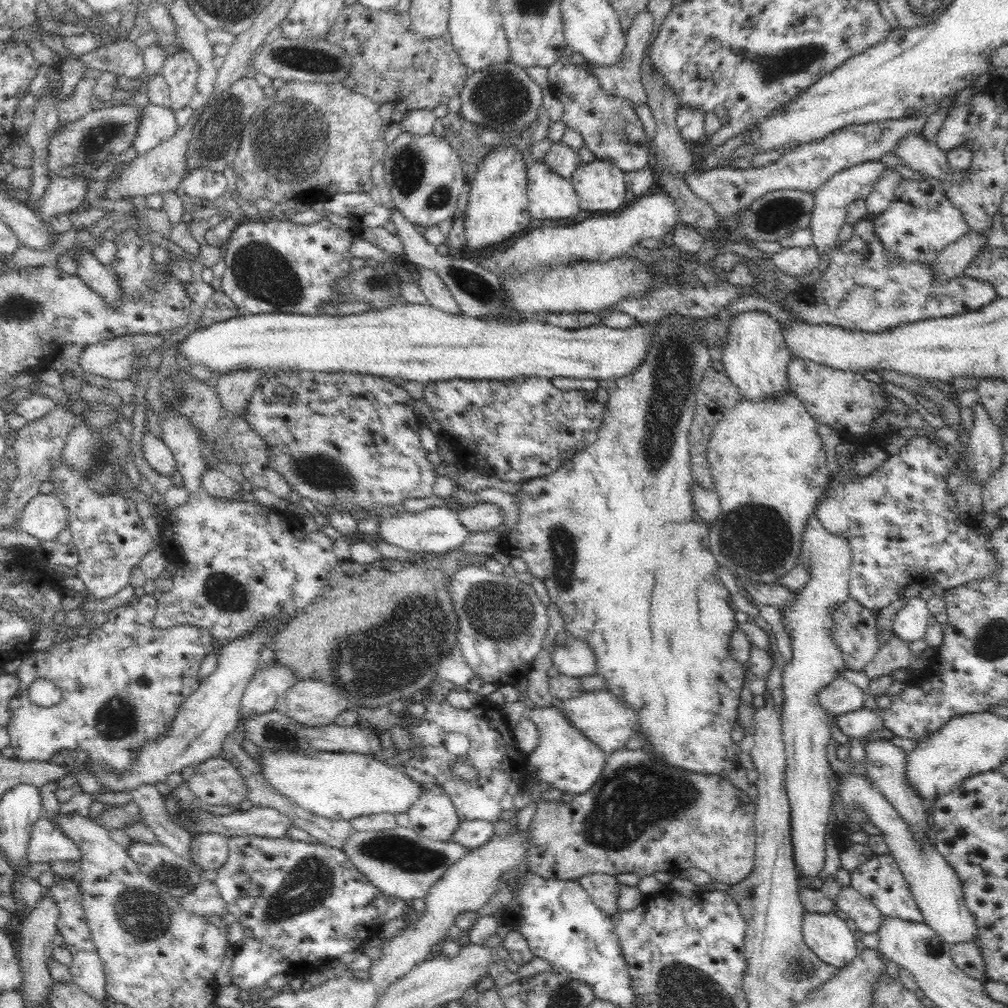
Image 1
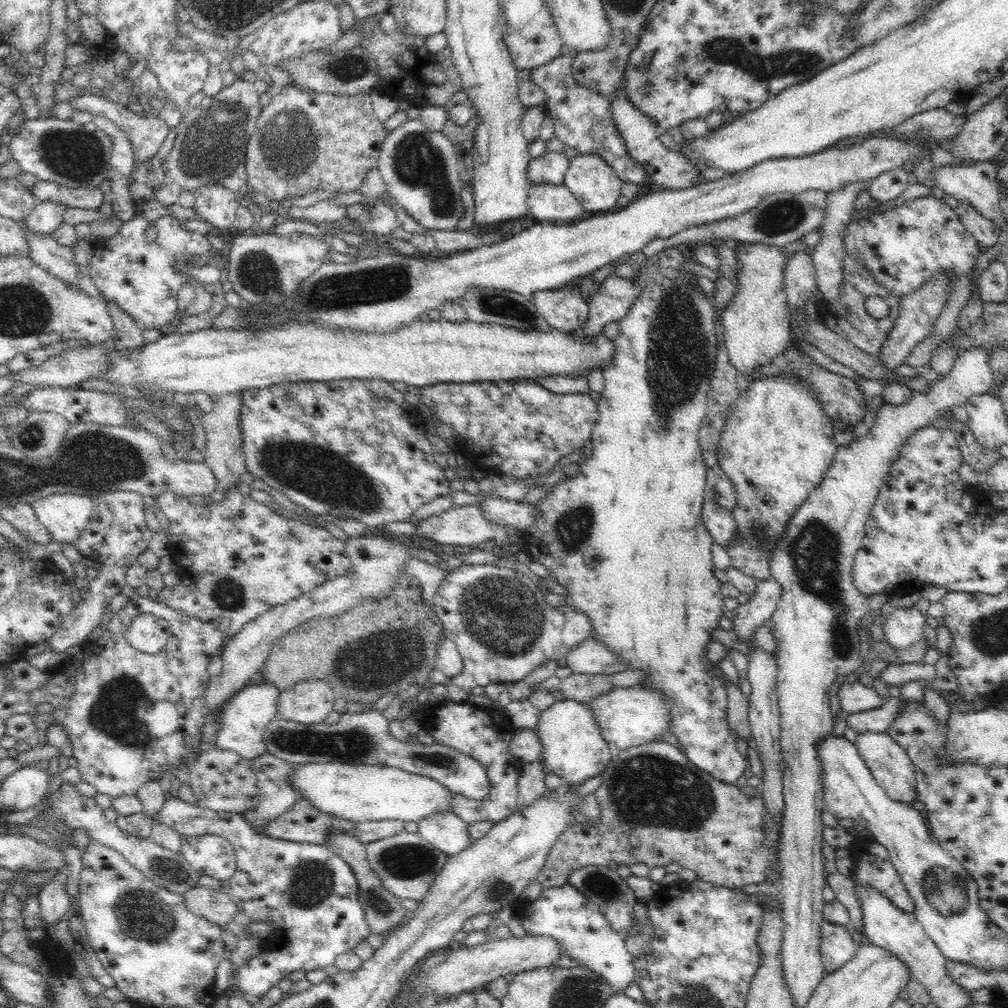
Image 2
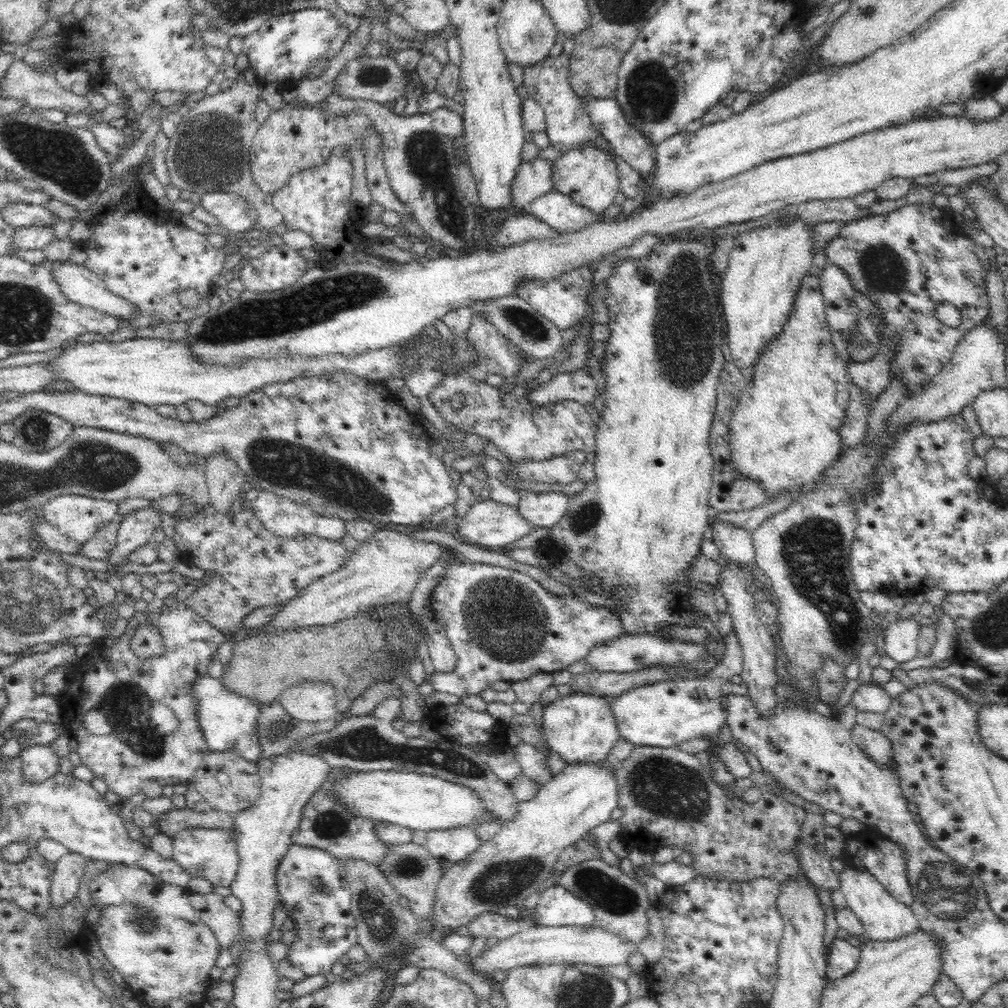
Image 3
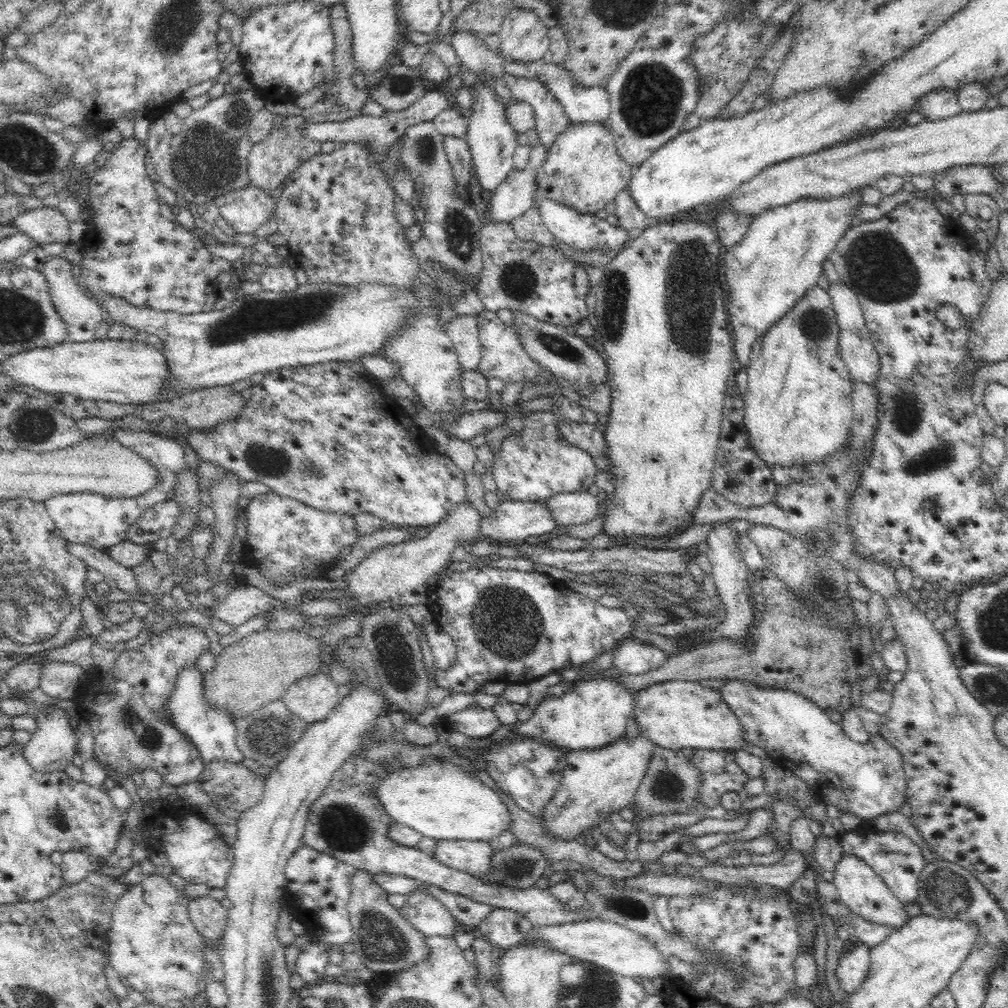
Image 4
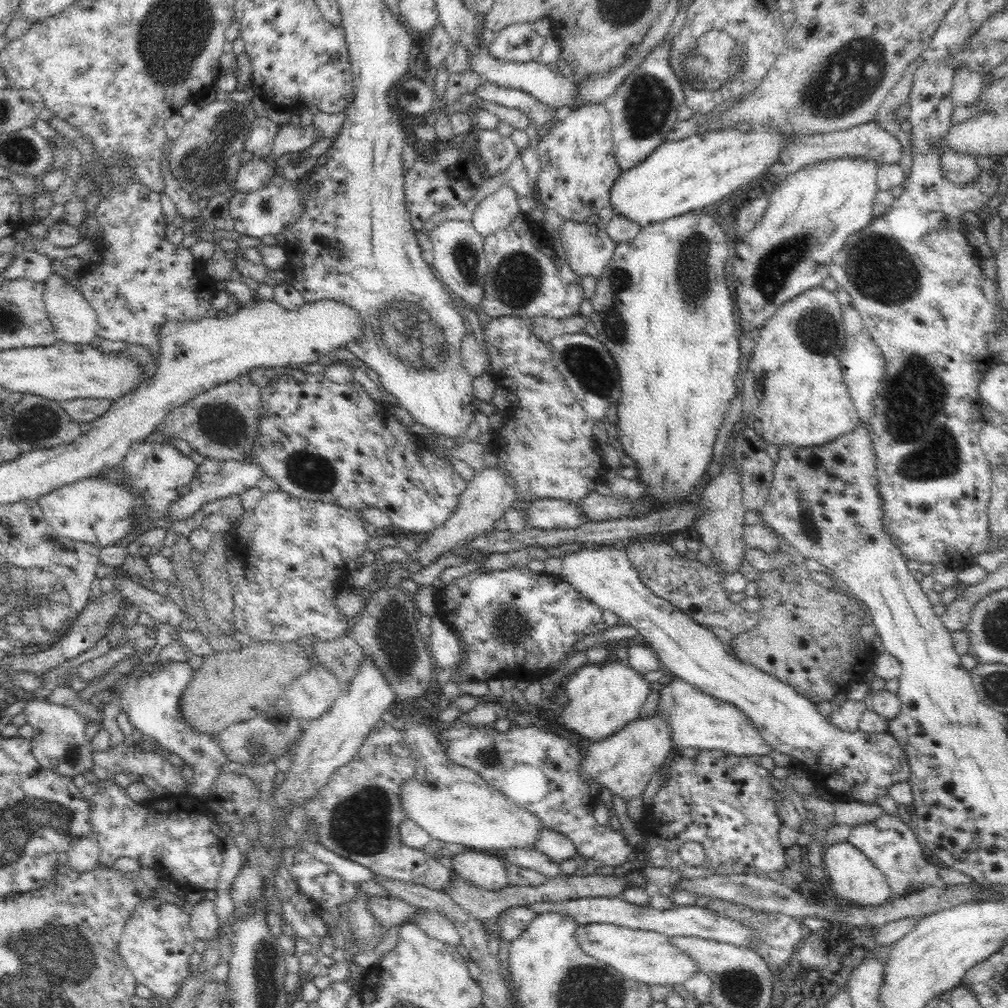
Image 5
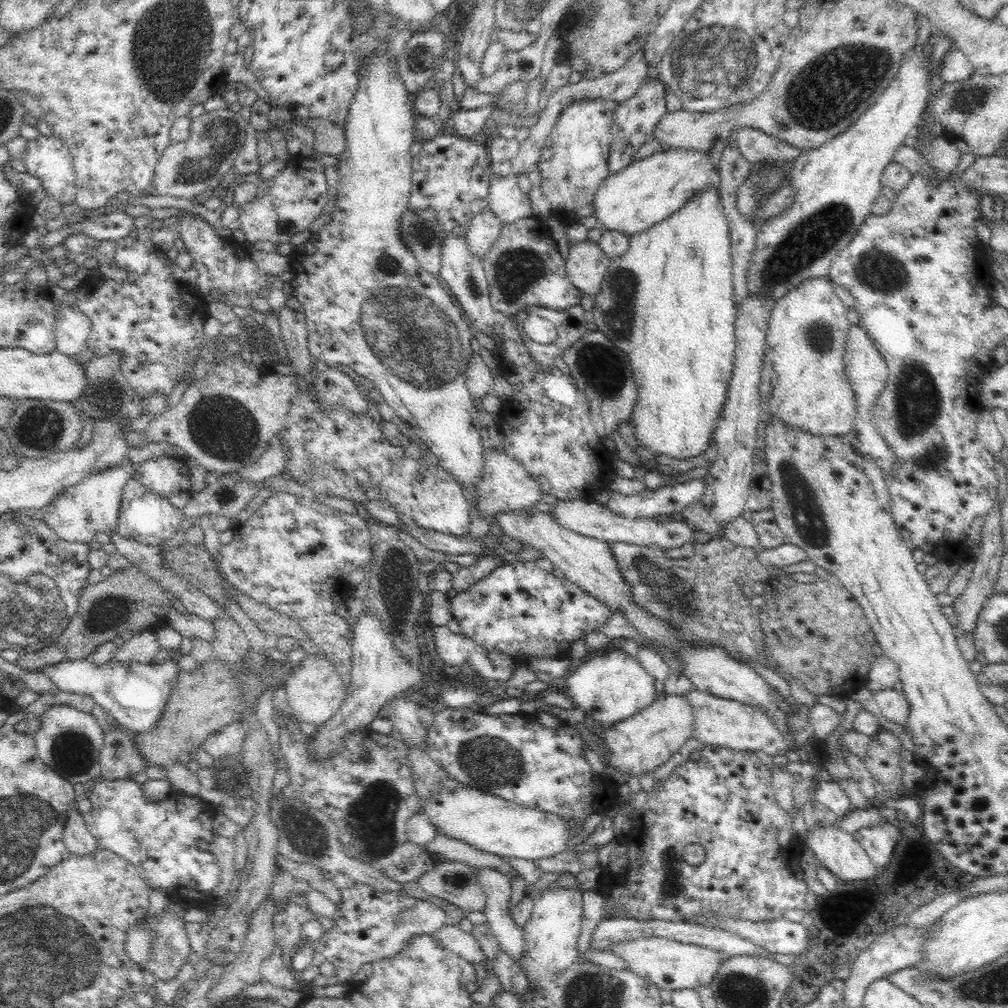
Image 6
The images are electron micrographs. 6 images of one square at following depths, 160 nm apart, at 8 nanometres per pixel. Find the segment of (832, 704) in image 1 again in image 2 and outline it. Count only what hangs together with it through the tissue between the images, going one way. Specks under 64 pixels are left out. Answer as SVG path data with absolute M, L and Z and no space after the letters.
M859 681L855 684L842 683L838 696L843 714L872 710L882 706L885 700L875 689L865 686Z

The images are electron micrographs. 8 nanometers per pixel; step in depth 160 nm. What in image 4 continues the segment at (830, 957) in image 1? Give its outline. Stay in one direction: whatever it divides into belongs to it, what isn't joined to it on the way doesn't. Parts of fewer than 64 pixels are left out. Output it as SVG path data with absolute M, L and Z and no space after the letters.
M864 943L850 947L840 958L836 976L847 994L855 993L872 968L871 948Z

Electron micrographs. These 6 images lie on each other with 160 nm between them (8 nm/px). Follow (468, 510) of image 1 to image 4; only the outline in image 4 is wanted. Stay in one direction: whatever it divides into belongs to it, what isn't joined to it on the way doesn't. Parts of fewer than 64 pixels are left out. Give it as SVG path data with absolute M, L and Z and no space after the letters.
M588 491L558 494L547 500L557 524L568 526L570 524L584 524L590 522L599 513L600 502L598 495Z

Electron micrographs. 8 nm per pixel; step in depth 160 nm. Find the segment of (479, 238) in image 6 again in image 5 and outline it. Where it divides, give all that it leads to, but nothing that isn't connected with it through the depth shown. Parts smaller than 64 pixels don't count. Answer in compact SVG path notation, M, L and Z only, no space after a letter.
M505 183L477 203L471 220L472 227L484 238L495 230L508 226L520 212L519 198L512 186Z

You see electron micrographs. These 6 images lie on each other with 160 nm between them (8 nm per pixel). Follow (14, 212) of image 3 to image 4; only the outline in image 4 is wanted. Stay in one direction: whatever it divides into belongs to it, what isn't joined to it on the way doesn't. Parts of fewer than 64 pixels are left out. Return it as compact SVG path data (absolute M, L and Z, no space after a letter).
M44 206L24 211L12 223L21 233L33 238L37 244L60 242L68 246L71 243L69 222L57 208Z

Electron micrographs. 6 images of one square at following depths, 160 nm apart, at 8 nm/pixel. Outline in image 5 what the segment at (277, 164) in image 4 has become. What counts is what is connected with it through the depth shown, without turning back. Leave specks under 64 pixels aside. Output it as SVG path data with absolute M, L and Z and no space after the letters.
M251 157L237 172L234 188L242 193L254 192L266 186L274 174L274 161L264 161L262 157Z

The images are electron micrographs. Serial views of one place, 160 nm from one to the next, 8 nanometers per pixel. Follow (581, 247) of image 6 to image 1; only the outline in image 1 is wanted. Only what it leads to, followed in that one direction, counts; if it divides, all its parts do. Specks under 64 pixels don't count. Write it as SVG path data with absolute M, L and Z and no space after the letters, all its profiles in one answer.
M537 160L527 167L528 210L536 220L572 218L580 212L578 195L572 181L551 171L544 161Z

